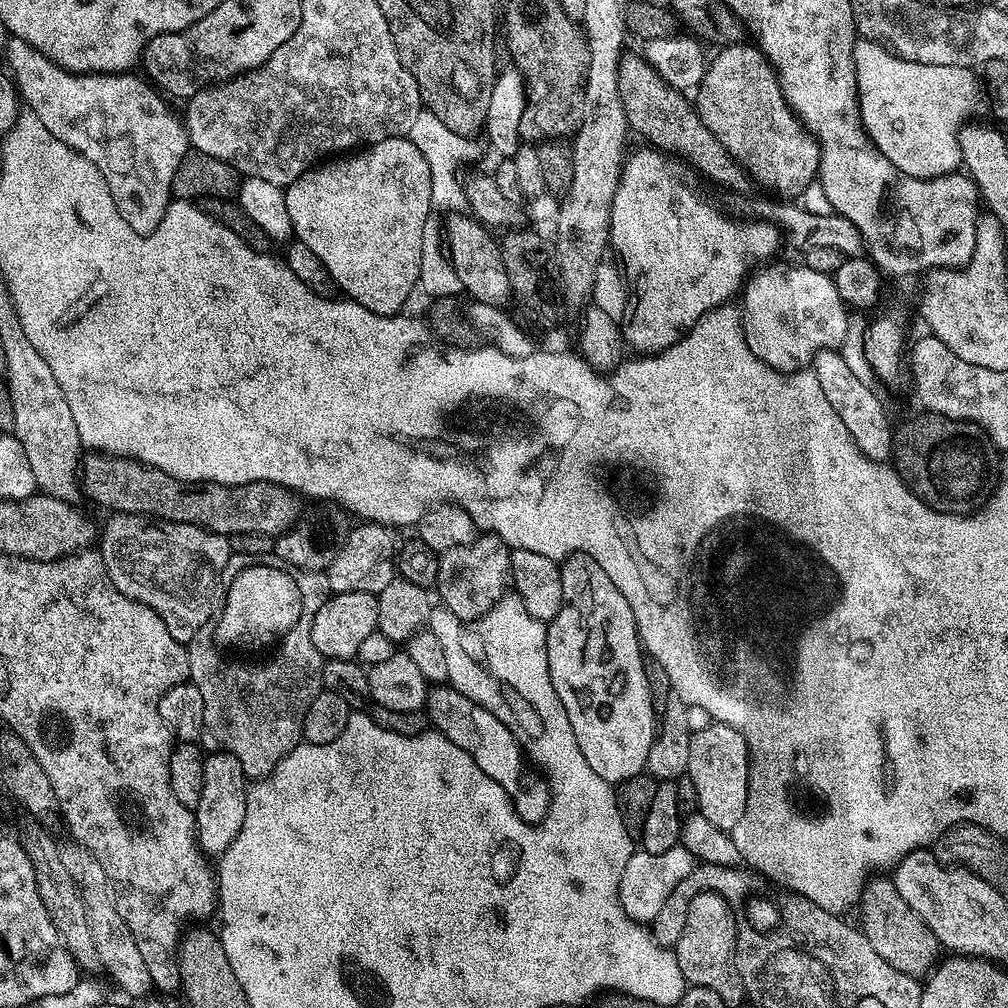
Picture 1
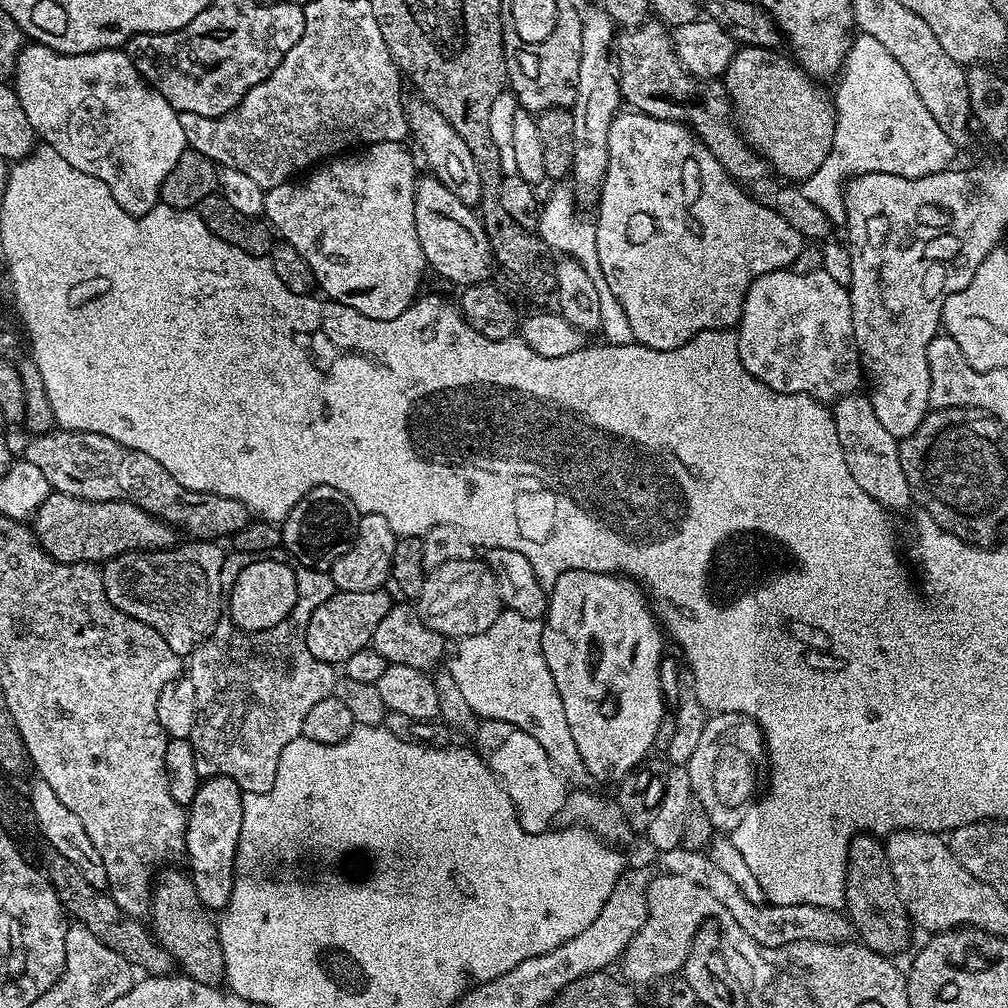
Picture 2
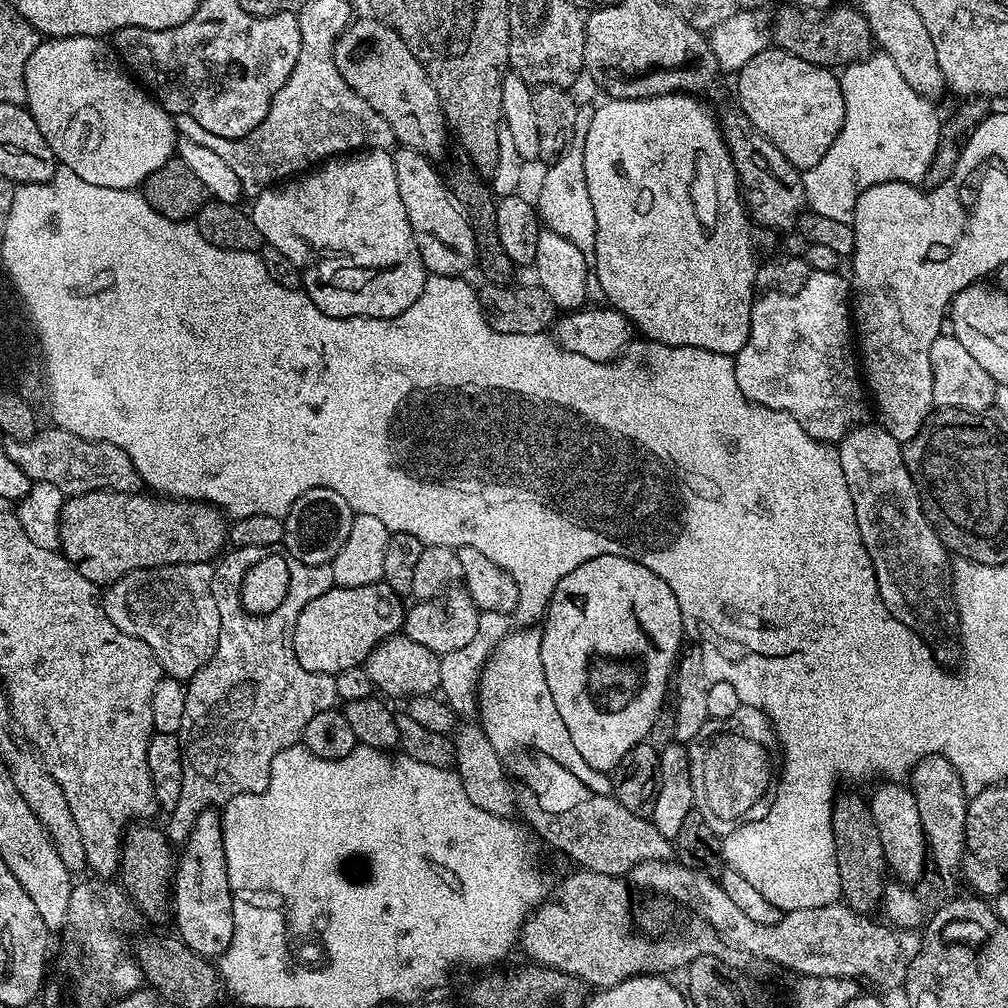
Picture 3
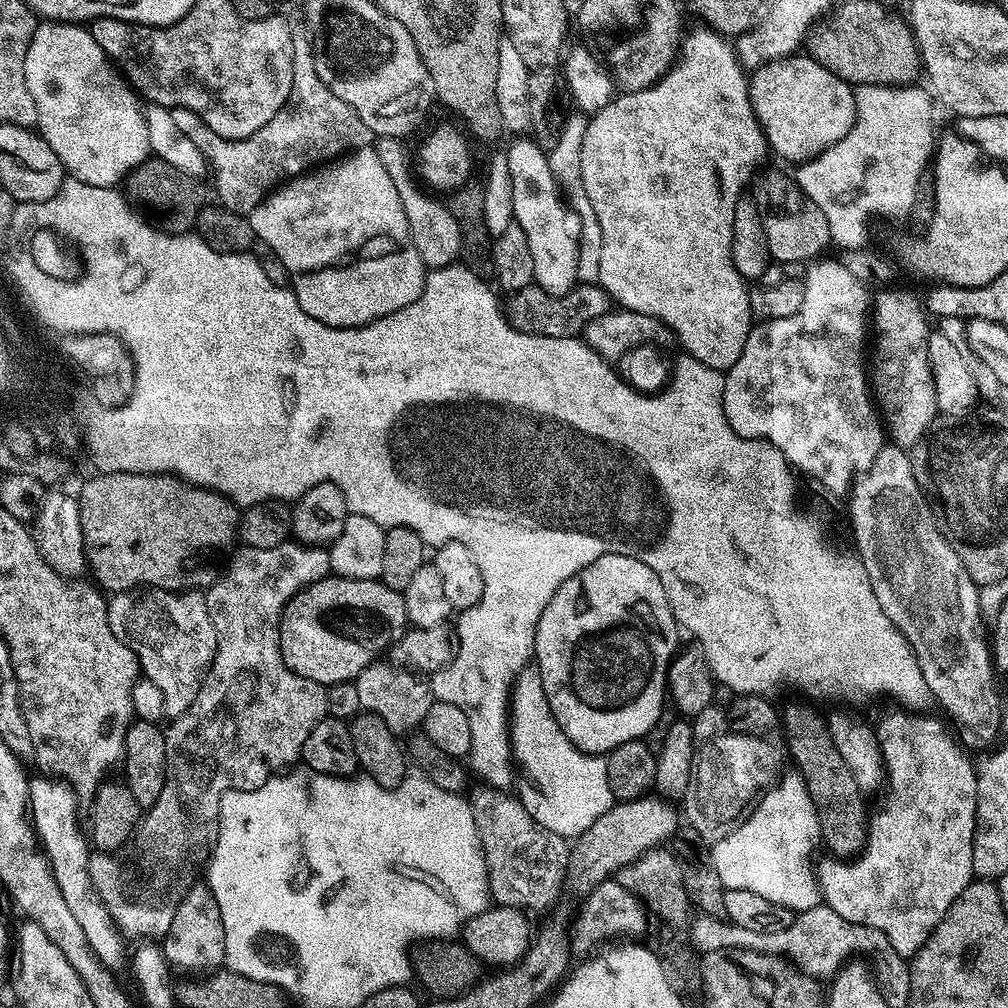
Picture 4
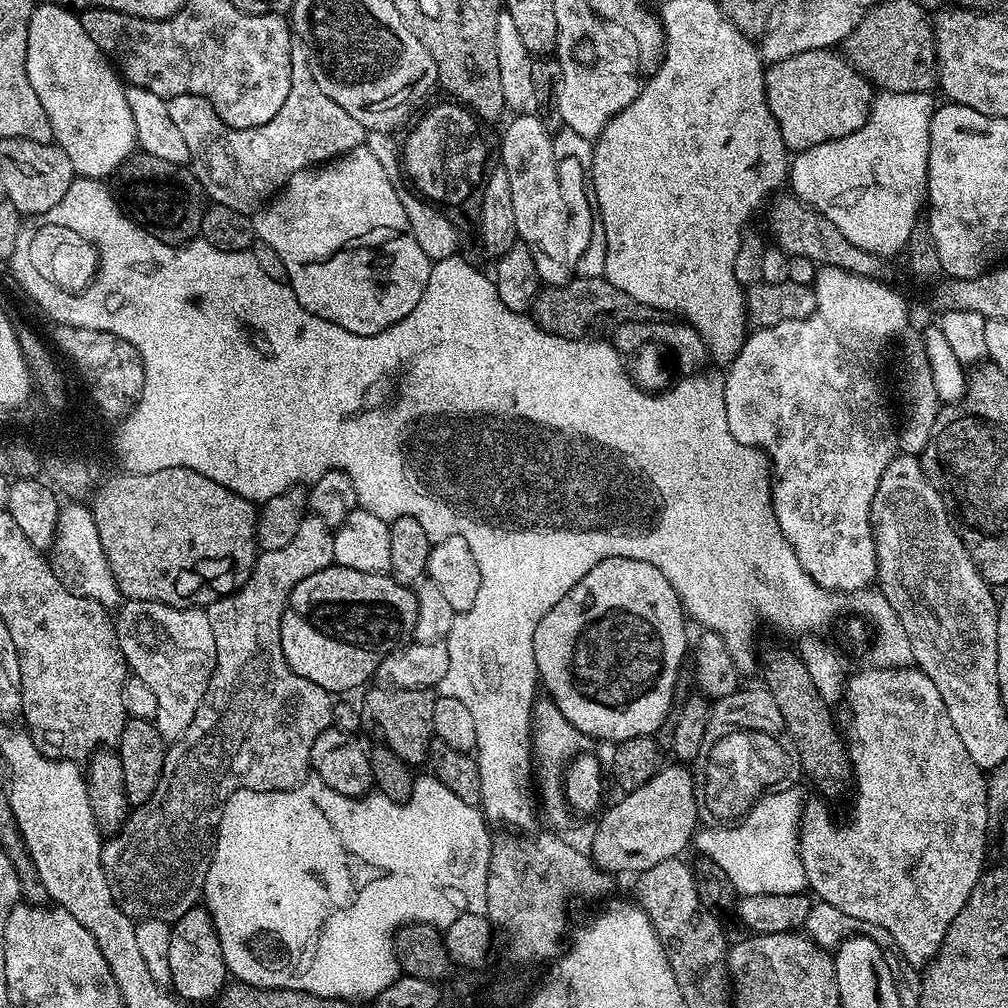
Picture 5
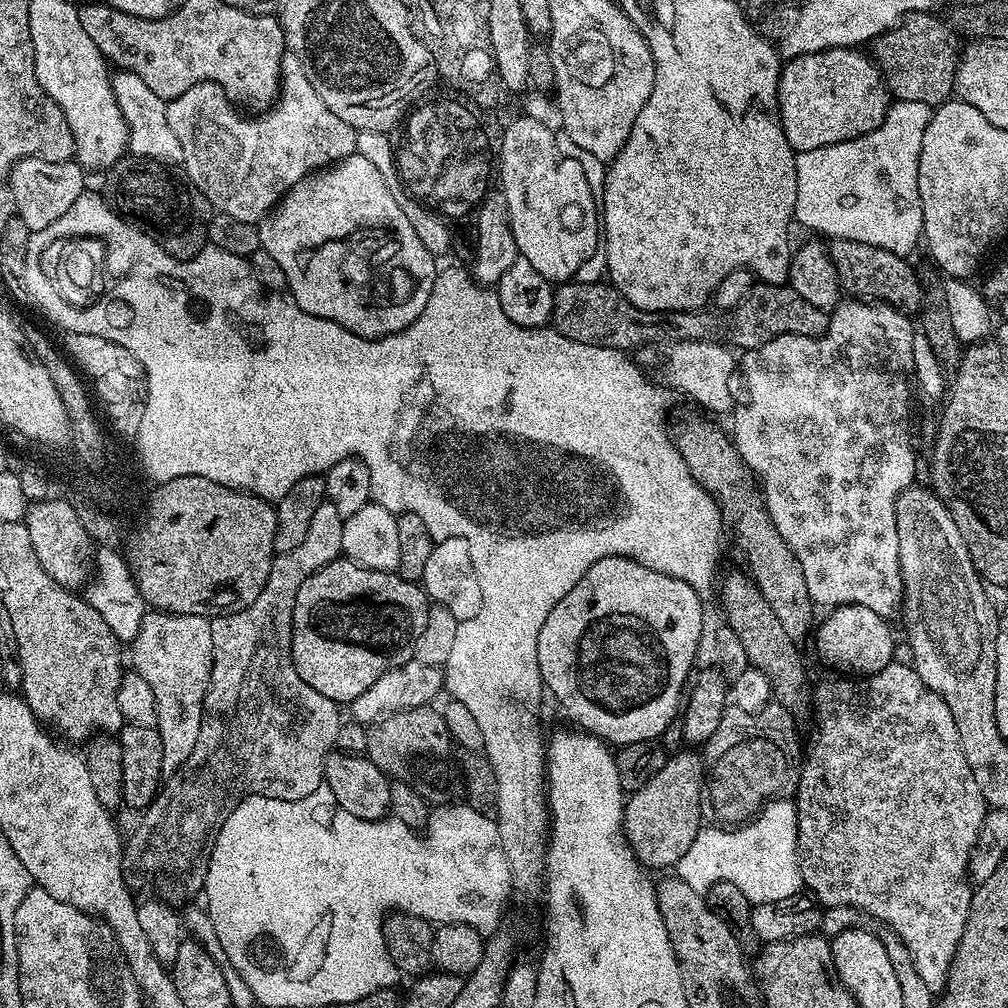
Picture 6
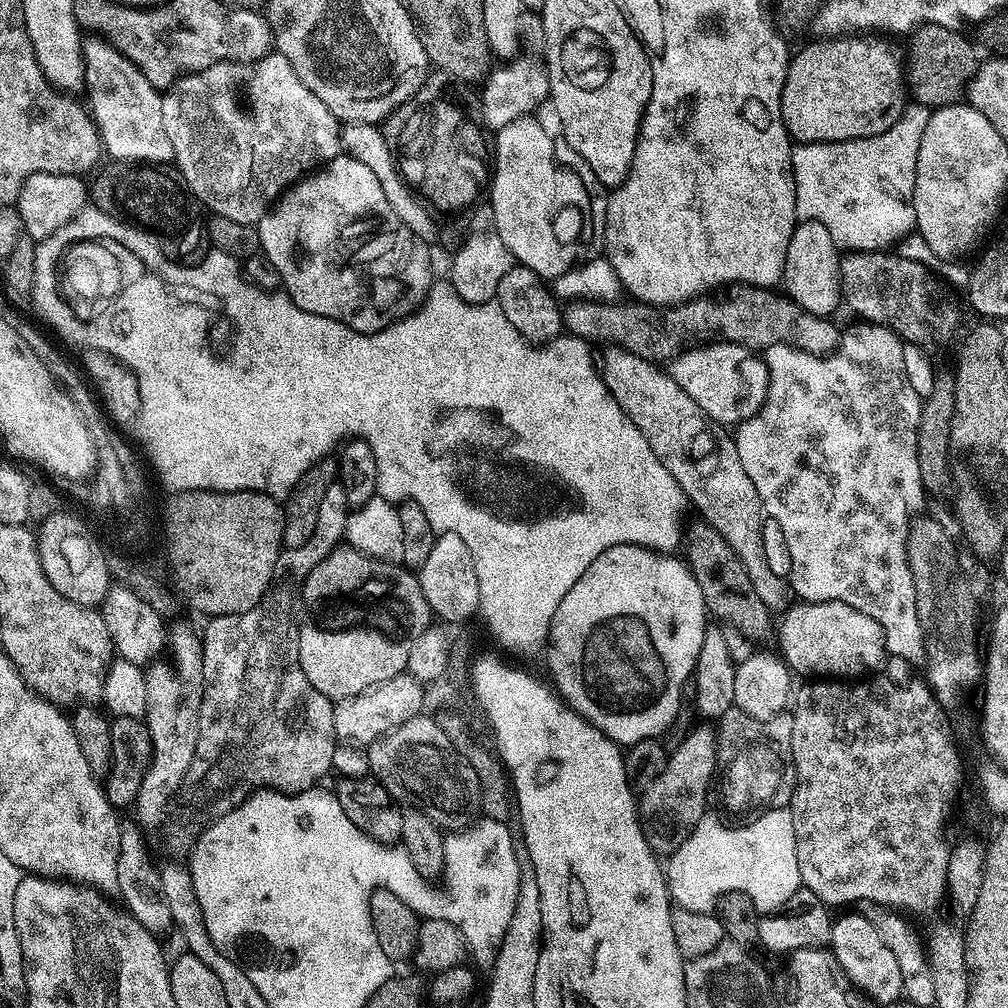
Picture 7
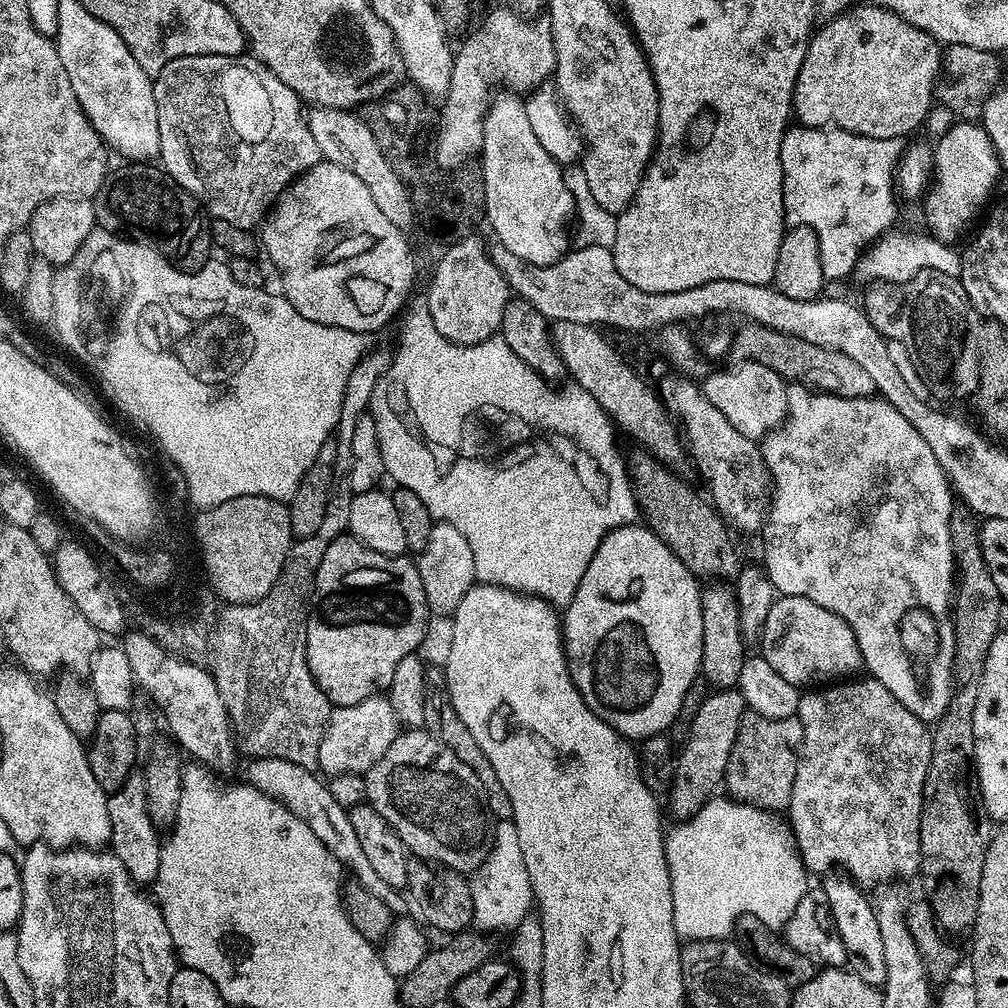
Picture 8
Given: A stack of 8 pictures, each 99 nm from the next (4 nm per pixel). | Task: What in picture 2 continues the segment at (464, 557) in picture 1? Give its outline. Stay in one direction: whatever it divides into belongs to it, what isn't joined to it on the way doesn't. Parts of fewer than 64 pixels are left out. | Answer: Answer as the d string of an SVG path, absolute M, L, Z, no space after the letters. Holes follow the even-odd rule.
M479 558L446 562L431 569L420 595L414 600L414 607L422 622L445 638L482 634L482 630L490 630L490 626L494 626L502 611L496 579L487 563Z

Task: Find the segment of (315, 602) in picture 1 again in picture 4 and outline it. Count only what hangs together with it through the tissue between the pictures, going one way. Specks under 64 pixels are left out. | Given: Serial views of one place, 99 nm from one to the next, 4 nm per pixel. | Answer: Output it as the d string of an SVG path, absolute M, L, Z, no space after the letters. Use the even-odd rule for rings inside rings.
M285 542L273 549L240 546L231 553L227 564L206 588L208 613L216 631L216 656L194 702L169 723L172 725L167 725L164 741L170 778L165 779L158 802L143 813L138 827L140 848L144 853L138 867L134 866L134 890L150 892L154 898L134 902L138 902L138 906L142 902L152 902L160 912L178 910L181 898L194 883L193 877L184 875L195 864L203 865L209 859L212 845L216 843L222 794L230 790L261 788L273 774L295 765L301 759L300 751L310 730L328 715L327 687L294 674L294 670L286 666L280 649L280 619L284 607L302 589L332 572L327 551L299 542Z

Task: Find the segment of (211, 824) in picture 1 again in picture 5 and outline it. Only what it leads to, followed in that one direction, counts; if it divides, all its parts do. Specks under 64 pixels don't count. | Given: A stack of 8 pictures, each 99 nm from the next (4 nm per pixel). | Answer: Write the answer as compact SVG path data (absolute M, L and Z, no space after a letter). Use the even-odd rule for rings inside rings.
M197 906L186 914L182 914L182 918L171 925L171 931L169 950L170 974L172 975L171 991L181 1001L215 1001L224 991L230 973L224 964L222 946L218 942L216 927L207 907Z

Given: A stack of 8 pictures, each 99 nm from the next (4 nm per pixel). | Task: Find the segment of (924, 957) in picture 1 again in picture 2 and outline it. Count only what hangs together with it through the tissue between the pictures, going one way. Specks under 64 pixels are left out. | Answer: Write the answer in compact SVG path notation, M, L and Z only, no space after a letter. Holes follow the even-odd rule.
M861 834L850 842L844 889L846 890L844 908L859 943L879 952L882 956L895 957L895 952L902 951L908 944L910 921L895 886L885 845L877 837Z

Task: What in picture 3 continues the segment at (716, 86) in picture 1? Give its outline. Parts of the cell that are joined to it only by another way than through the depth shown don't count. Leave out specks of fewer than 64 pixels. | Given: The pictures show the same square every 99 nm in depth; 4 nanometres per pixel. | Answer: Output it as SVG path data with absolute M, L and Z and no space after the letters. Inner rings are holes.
M769 46L754 54L754 58L750 58L750 62L740 68L735 80L736 96L740 99L737 100L738 106L748 115L752 125L763 136L770 138L770 142L774 142L774 146L778 146L782 154L786 154L786 158L795 168L813 168L818 166L818 162L822 162L822 158L826 158L846 118L846 102L842 94L840 76L833 69L806 62L786 50Z

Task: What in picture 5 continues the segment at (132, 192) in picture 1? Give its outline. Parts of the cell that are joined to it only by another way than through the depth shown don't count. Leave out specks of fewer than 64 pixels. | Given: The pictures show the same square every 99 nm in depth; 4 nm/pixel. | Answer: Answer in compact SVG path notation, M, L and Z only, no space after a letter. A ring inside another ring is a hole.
M54 2L37 3L33 7L26 38L26 74L30 78L30 86L34 86L34 94L38 94L38 102L42 102L42 110L46 110L46 118L50 118L52 140L57 148L64 151L66 158L70 158L70 166L77 177L103 181L137 151L134 114L130 114L125 81L104 52L94 46L73 9L63 8Z

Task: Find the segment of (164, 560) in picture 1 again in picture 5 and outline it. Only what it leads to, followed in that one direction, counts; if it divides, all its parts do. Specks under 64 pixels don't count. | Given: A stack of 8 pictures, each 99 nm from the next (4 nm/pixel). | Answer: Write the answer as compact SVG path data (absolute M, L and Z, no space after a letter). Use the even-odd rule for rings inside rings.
M124 600L114 616L118 646L128 663L131 675L138 677L158 698L155 725L165 742L175 742L194 722L194 714L208 689L212 672L216 669L216 643L214 630L210 630L210 618L203 607L175 608L153 600Z

